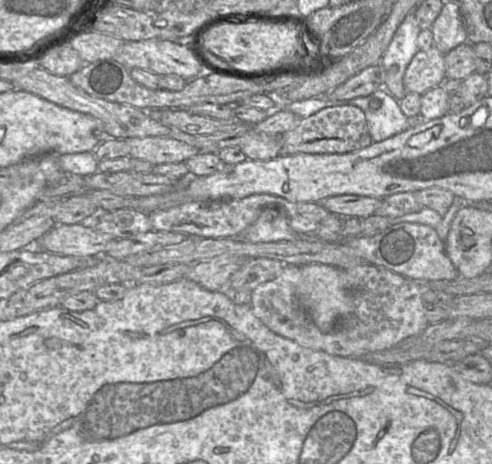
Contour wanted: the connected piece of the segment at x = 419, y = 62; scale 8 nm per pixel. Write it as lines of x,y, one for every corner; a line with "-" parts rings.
434,45
429,50
418,50
404,73
406,91
422,95
442,85
447,79
444,58
445,54

